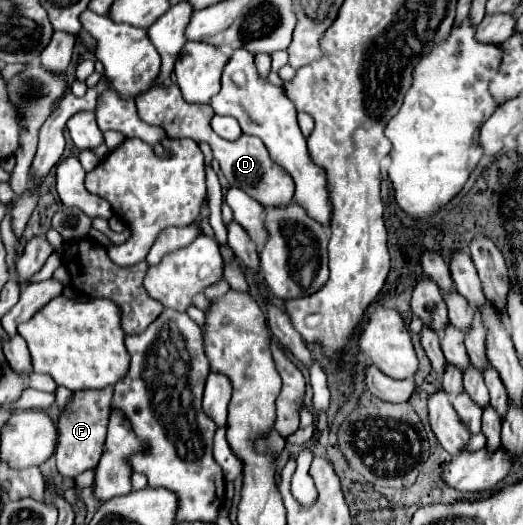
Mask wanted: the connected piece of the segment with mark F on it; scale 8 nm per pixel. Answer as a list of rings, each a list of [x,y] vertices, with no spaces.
[[[103,387],[97,391],[75,391],[69,407],[61,413],[59,421],[59,443],[57,443],[57,471],[63,477],[77,477],[79,473],[93,469],[103,453],[109,411],[111,411],[113,387]]]

